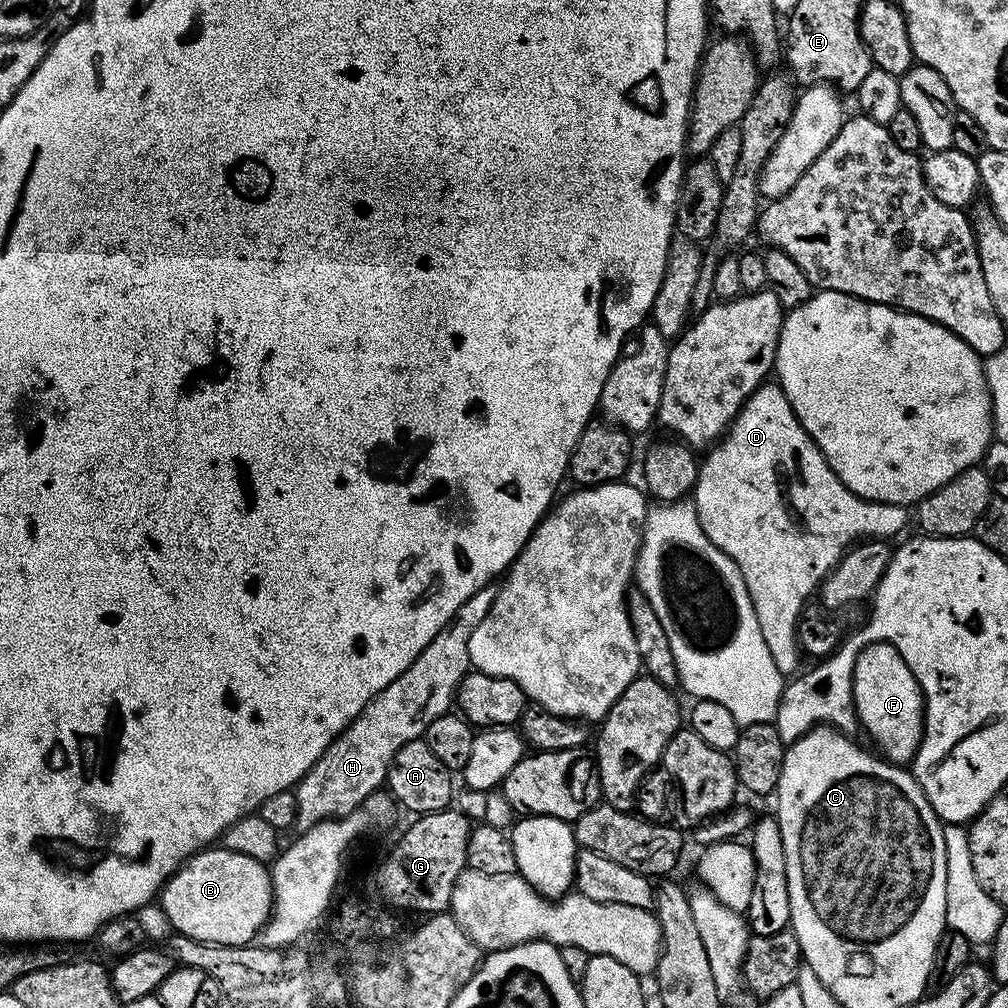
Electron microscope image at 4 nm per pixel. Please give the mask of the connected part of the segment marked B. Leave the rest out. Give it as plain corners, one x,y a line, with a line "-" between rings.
209,846
203,852
181,864
160,889
158,904
164,907
164,916
181,936
199,940
201,944
229,944
243,948
251,945
264,931
272,915
272,877
269,869
246,854
234,854
223,846

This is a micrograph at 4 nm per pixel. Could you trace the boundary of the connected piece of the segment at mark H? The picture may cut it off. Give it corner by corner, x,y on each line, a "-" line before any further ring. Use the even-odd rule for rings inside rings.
489,586
470,594
458,610
434,634
434,638
386,686
386,690
378,693
372,701
350,722
346,731
333,740
332,745
314,762
312,769
300,779
294,791
298,810
296,811
297,829
313,828
324,820
337,816
345,816
360,805
371,792
377,791
387,781
388,767
394,762
394,754
406,746
406,742
423,737
426,726
434,722
434,718
444,716
453,707
456,688
462,678
470,671
470,634
478,630
482,618
490,610
496,597
496,588

